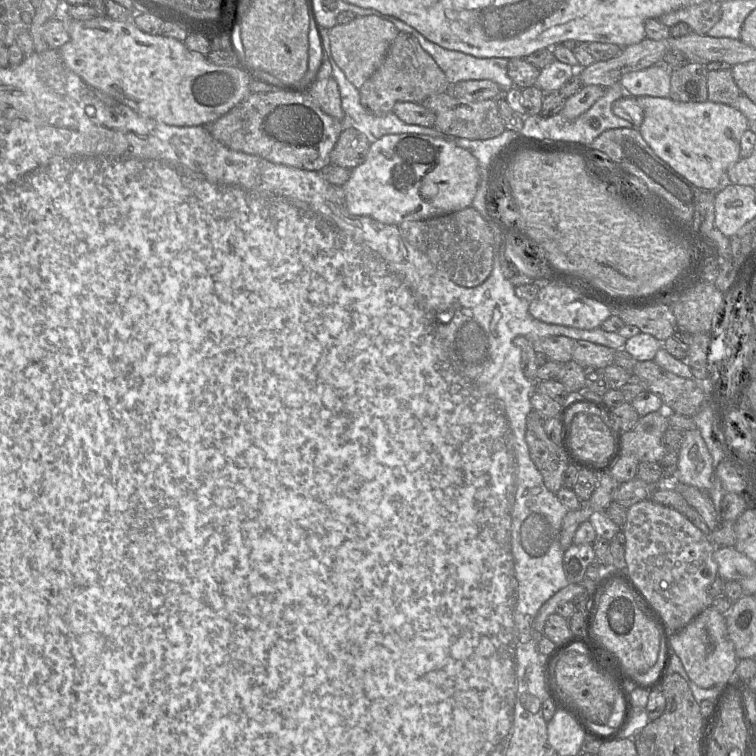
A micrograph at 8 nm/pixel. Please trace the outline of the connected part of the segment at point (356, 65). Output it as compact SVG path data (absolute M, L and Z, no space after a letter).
M374 15L355 17L347 24L335 25L328 30L330 53L347 80L359 89L382 64L398 34L390 21Z

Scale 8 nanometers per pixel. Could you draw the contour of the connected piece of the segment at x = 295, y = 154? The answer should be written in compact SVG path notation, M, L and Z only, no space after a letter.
M278 90L250 93L240 104L205 127L218 142L233 151L258 156L274 164L321 171L331 163L330 153L345 122L324 112L309 92Z

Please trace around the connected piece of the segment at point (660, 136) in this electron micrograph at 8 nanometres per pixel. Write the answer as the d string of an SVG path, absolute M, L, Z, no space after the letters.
M639 96L635 98L644 111L643 122L638 130L655 154L702 191L717 192L728 169L741 158L741 137L749 129L747 118L743 113L731 106L709 100L679 102L669 97Z

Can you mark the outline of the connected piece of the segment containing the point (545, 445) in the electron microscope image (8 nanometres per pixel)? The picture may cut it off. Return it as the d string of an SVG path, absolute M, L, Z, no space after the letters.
M534 410L526 419L525 438L530 457L541 473L545 486L557 493L563 487L563 474L568 462L560 445L547 436L543 418Z

